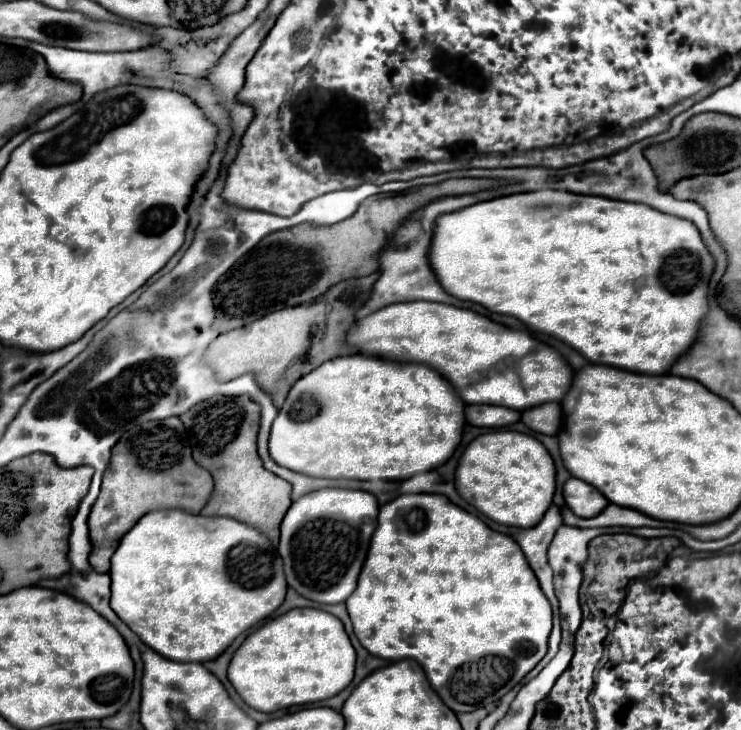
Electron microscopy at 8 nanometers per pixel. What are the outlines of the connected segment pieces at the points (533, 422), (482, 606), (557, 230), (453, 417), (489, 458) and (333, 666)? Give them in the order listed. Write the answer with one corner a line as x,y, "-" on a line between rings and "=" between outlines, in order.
545,403
545,407
533,407
533,411
523,411
521,421
543,435
557,435
563,421
563,411
559,403
=
419,493
419,495
401,495
389,503
385,503
379,511
379,525
373,533
371,547
367,553
367,559
363,563
357,589
347,599
347,611
353,621
355,635
359,643
371,653
381,659
399,661
399,659
415,659
425,669
431,687
441,695
443,703
453,711
475,711
479,707
485,707
489,703
497,703
505,693
509,693
547,653
547,637
551,633
551,605
545,599
537,577
533,575
529,563
525,563
525,555
521,555
521,547
503,533
497,533
489,529
481,519
473,517
471,513
463,511
461,507
453,505
443,495
431,495
431,493
=
539,189
531,193
517,193
507,197
497,197
491,201
481,201
461,211
443,215
437,219
437,231
433,233
433,247
429,249
429,261
433,263
433,271
437,271
437,279
441,287
445,287
451,295
465,301
475,301
485,305
495,313
505,313
521,319
531,329
553,335
573,349
577,349
587,361
611,365
619,369
627,369
633,373
645,375
665,375
673,367
673,363
685,355
699,337
699,329
703,319
707,317
707,287
709,279
715,269
715,259
711,251
705,247
697,227
681,217
673,217
661,213
649,205
641,203
627,203
615,201
607,197
591,197
591,195
575,195
567,191
553,191
553,189
=
343,355
299,379
271,427
271,457
303,475
327,479
403,481
443,465
461,443
465,403
441,373
423,363
401,363
373,355
=
491,431
473,439
455,471
457,493
489,519
511,527
533,527
555,495
555,463
541,441
517,431
=
291,609
285,615
267,621
263,627
253,631
243,641
243,645
231,659
229,681
249,707
263,713
273,713
279,709
287,709
291,705
309,705
325,701
341,693
351,683
353,671
355,671
355,649
343,629
343,623
335,615
321,609

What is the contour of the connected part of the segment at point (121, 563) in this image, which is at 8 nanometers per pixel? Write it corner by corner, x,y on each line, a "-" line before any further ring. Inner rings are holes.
181,509
151,511
121,539
111,557
111,609
139,639
173,661
211,661
235,637
271,617
283,603
287,581
283,563
267,535
231,517
203,517

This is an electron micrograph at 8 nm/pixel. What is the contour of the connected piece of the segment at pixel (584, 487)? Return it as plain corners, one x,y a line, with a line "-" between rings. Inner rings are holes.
571,477
565,487
563,487
563,495
567,505
571,507
571,511
579,517
593,517
599,515
609,501
605,499
605,495
601,495
593,485

